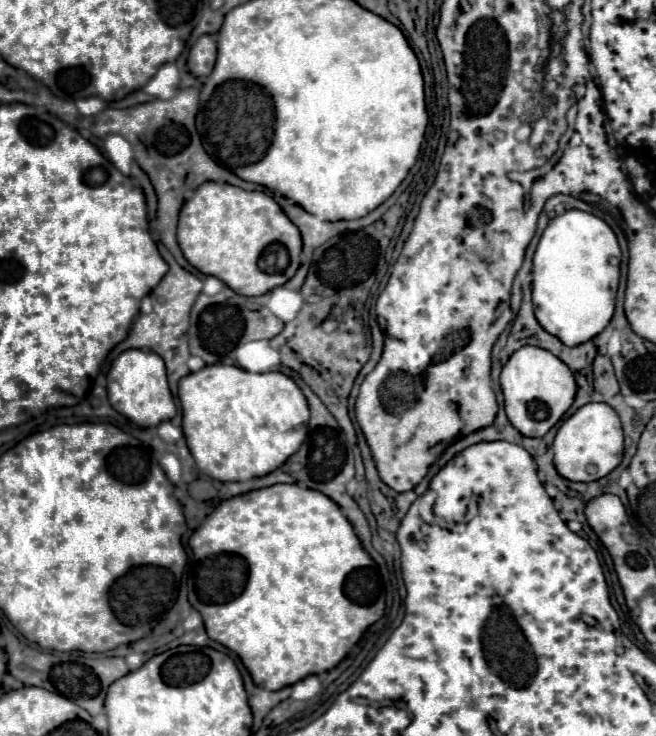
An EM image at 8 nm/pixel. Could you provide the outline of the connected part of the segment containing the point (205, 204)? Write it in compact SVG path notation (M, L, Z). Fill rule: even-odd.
M205 182L195 190L193 198L181 208L177 242L189 264L207 276L217 276L241 296L263 296L265 292L283 286L289 278L293 278L301 264L301 234L297 232L297 226L281 212L281 206L263 192L247 192L231 184Z

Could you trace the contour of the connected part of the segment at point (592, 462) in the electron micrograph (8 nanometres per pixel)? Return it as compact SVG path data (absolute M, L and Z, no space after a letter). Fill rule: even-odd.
M585 404L569 416L553 440L553 464L571 482L593 482L607 476L623 460L623 430L617 412L609 404Z

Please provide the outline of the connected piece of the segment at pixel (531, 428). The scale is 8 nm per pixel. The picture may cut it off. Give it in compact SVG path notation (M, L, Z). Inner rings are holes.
M537 346L519 348L501 370L501 390L509 422L529 438L545 436L573 404L577 384L571 370L549 350Z

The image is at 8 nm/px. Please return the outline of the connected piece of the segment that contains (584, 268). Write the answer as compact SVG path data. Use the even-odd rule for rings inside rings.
M581 210L555 216L533 256L533 306L539 324L565 346L579 346L595 338L615 310L619 264L617 238L601 218Z

